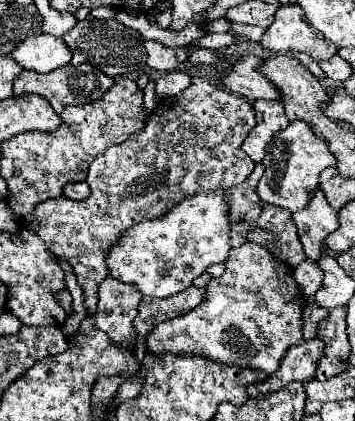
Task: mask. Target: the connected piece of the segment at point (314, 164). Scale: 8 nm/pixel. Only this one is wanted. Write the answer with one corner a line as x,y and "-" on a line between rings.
294,120
290,126
282,132
278,132
272,142
266,146
266,156
262,160
266,164
264,176
258,182
258,196
274,206
288,208
292,212
306,208
306,202
310,202
312,194
320,188
318,176
324,168
334,166
334,156
330,156
330,150
318,136
314,136
310,124
304,120

